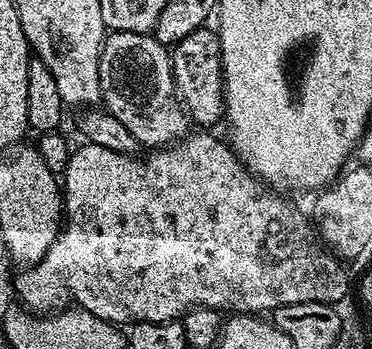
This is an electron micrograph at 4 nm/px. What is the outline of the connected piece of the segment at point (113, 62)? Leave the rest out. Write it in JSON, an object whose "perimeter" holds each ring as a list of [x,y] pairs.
{"perimeter":[[[113,30],[105,37],[100,57],[100,97],[103,109],[127,128],[141,147],[167,148],[189,133],[190,119],[176,97],[172,55],[169,47],[152,34]]]}

